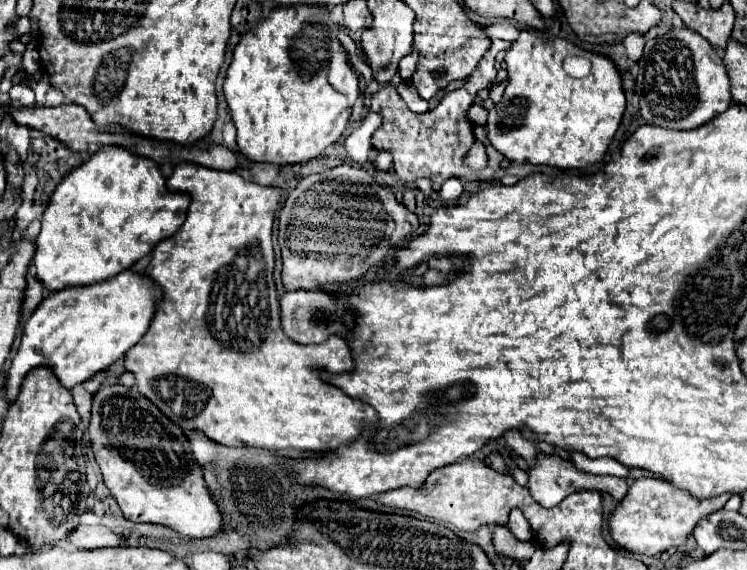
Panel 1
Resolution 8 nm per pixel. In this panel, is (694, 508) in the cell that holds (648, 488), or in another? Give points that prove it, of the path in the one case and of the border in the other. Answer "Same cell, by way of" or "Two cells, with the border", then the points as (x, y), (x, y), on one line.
Same cell, by way of (669, 497)

